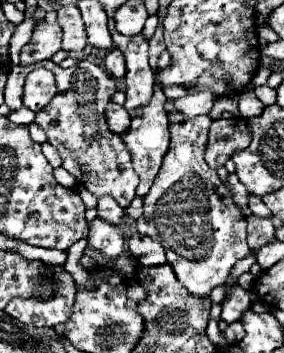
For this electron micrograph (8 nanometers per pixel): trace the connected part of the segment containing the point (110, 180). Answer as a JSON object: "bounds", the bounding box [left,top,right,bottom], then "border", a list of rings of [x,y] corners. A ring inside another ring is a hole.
{"bounds":[36,59,140,207],"border":[[[86,59],[78,61],[70,69],[62,69],[52,61],[40,61],[36,63],[36,67],[46,67],[56,75],[58,93],[54,95],[50,105],[36,113],[36,123],[46,131],[48,143],[60,151],[64,161],[62,167],[96,197],[112,195],[120,207],[128,207],[128,203],[136,195],[140,179],[132,169],[132,161],[122,137],[110,133],[106,125],[104,109],[110,97],[116,93],[114,79],[102,67]]]}

